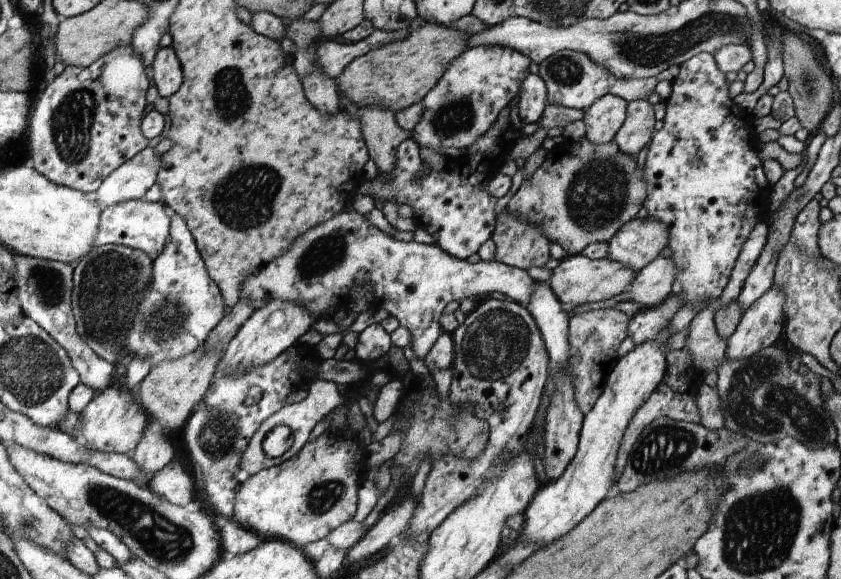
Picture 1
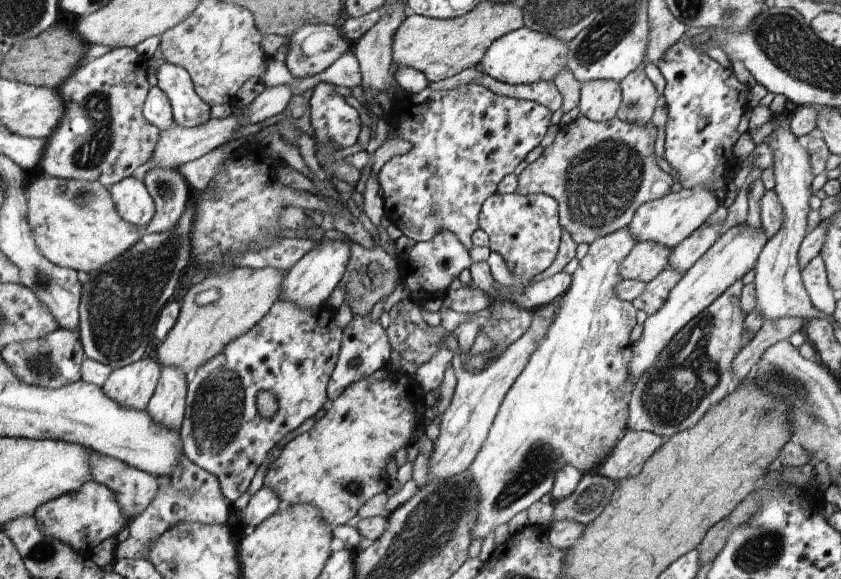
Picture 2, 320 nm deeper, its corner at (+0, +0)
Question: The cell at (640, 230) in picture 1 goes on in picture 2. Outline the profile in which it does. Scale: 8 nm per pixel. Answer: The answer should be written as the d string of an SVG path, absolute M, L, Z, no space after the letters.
M682 188L678 192L670 192L663 198L642 204L634 214L632 223L628 226L630 234L637 242L656 242L668 248L675 248L683 242L692 232L706 223L707 218L716 212L722 195L712 192L708 188Z

